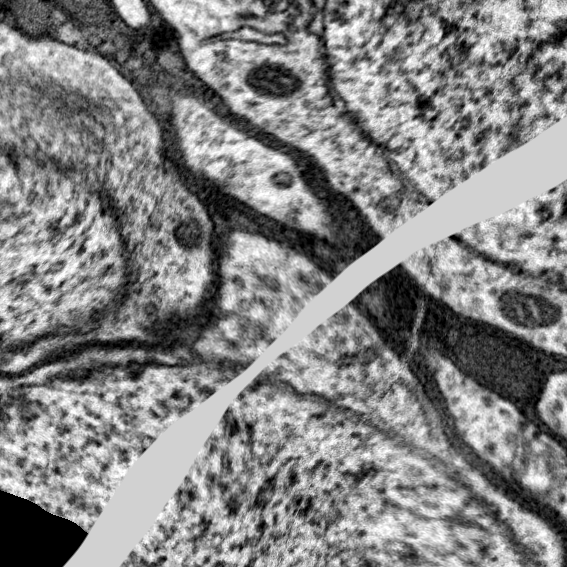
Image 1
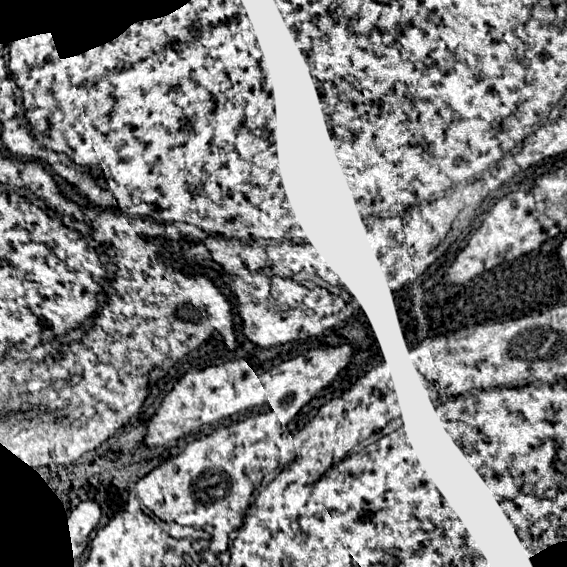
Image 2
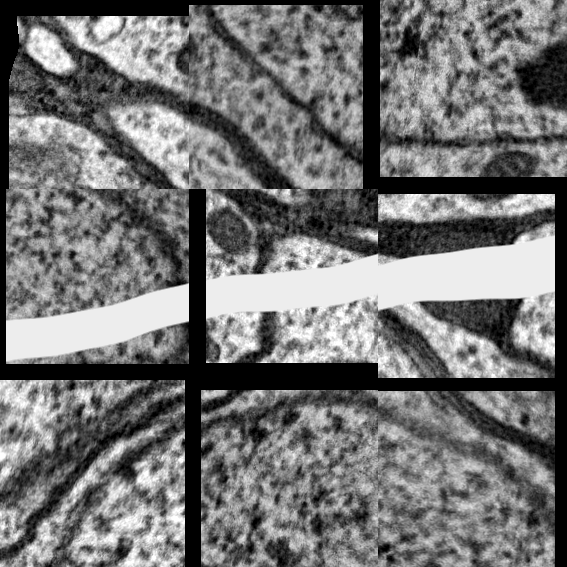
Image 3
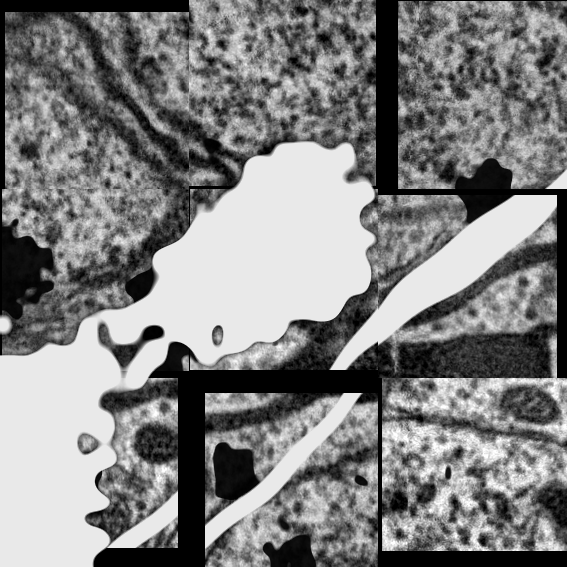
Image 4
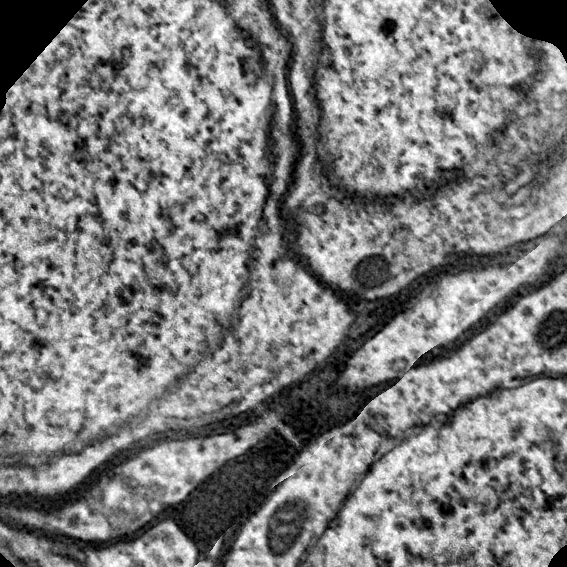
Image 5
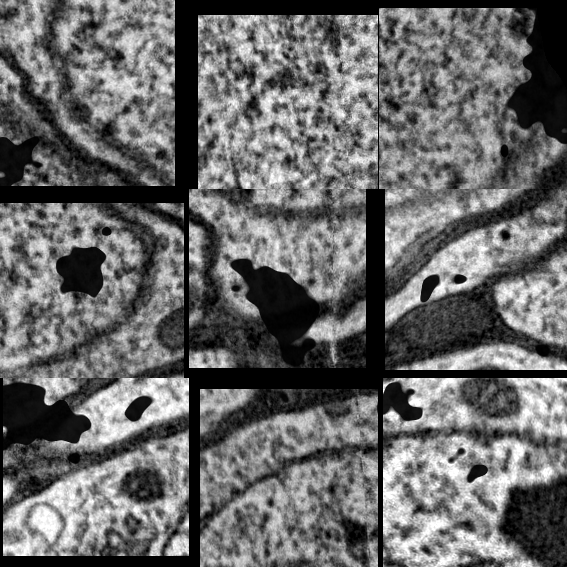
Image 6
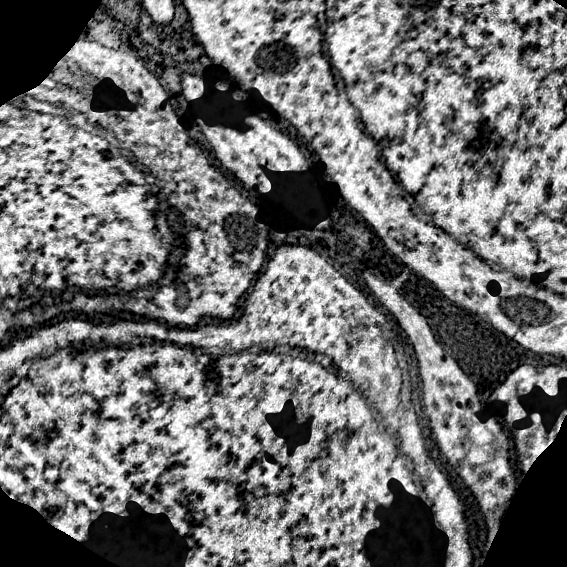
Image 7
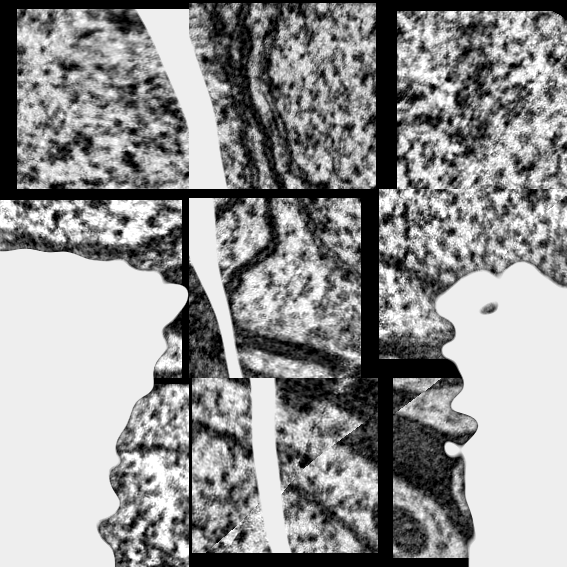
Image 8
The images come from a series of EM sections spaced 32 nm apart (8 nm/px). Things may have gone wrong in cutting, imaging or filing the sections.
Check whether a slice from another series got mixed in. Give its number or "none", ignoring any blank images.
none

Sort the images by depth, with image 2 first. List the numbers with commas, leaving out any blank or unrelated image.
2, 1, 5, 4, 7, 3, 6, 8

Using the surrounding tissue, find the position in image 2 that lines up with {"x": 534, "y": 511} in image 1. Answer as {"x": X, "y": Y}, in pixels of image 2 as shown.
{"x": 553, "y": 155}

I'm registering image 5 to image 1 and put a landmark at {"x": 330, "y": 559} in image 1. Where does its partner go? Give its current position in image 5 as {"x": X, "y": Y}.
{"x": 58, "y": 313}

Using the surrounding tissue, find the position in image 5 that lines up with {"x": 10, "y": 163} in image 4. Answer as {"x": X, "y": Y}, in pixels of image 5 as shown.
{"x": 410, "y": 20}

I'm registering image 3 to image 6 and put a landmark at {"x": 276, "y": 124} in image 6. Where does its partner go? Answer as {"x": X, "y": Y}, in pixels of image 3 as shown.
{"x": 279, "y": 507}

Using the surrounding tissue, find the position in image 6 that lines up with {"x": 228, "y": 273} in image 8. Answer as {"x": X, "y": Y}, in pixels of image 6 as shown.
{"x": 204, "y": 281}

